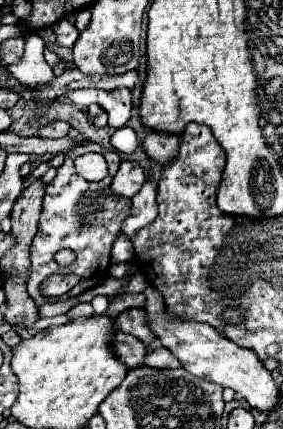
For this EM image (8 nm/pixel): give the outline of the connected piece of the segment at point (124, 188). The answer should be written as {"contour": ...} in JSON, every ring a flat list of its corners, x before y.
{"contour":[[123,160,117,174,115,174,115,178,113,178,111,188,113,188,115,194,131,198,141,190,143,182,145,182,143,168,133,160]]}

